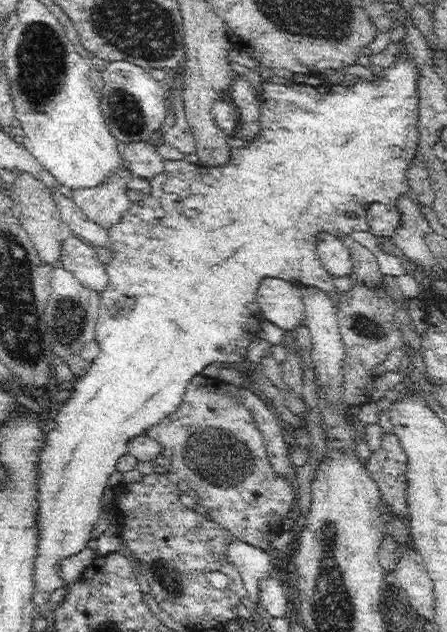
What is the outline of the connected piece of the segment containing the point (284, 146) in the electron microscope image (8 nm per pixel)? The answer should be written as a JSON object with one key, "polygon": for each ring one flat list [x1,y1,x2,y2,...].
{"polygon":[[406,58,396,61,394,66,384,69,384,78,377,78,375,82,362,81,353,86,342,85,311,86,302,83,278,84,268,81,262,83,261,92,262,132,258,138,246,147,231,148,231,155,226,164,212,166,199,162,192,163,182,158,181,160,164,161,164,172,156,178,149,180,151,189,149,195,140,202,133,203,124,214,124,220,110,228,112,243,115,250,112,252,107,270,110,274,110,286,99,298,99,312,95,339,100,345,101,352,92,361,92,368,88,375,74,386,75,392,63,402,63,406,55,419,56,427,48,434,47,450,43,452,42,470,40,470,40,544,39,555,36,558,36,588,35,606,36,615,44,614,46,601,50,592,62,586,53,574,53,566,62,557,76,554,85,549,85,542,90,539,91,530,99,520,103,505,102,497,108,477,115,470,116,461,129,452,128,439,156,424,162,417,174,412,181,401,183,392,194,376,201,375,204,367,215,362,240,363,247,356,247,346,258,335,262,323,266,320,257,301,257,288,262,278,284,279,297,286,312,286,324,292,334,288,333,275,324,267,317,251,314,250,314,236,320,230,326,230,334,235,349,235,356,230,366,231,367,210,360,206,376,203,389,205,397,203,402,197,409,194,407,181,408,170,415,162,417,153,416,144,416,119,418,93,416,92,415,68]]}

